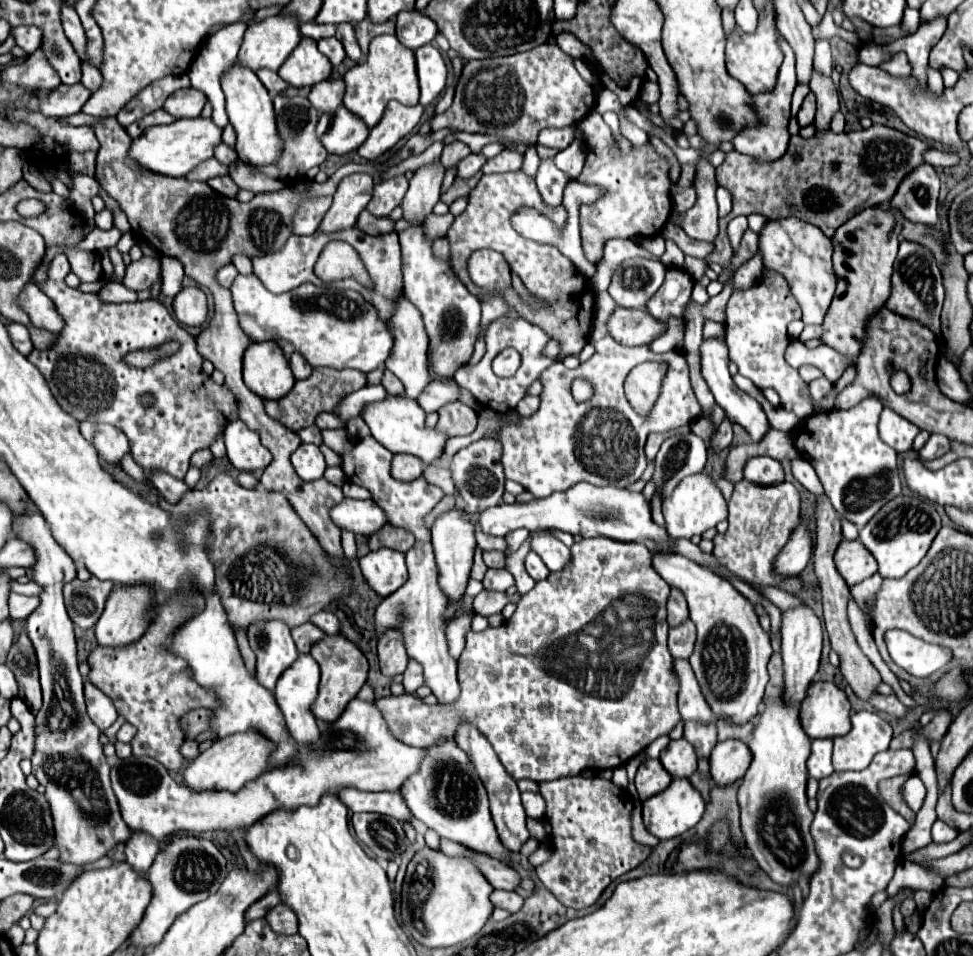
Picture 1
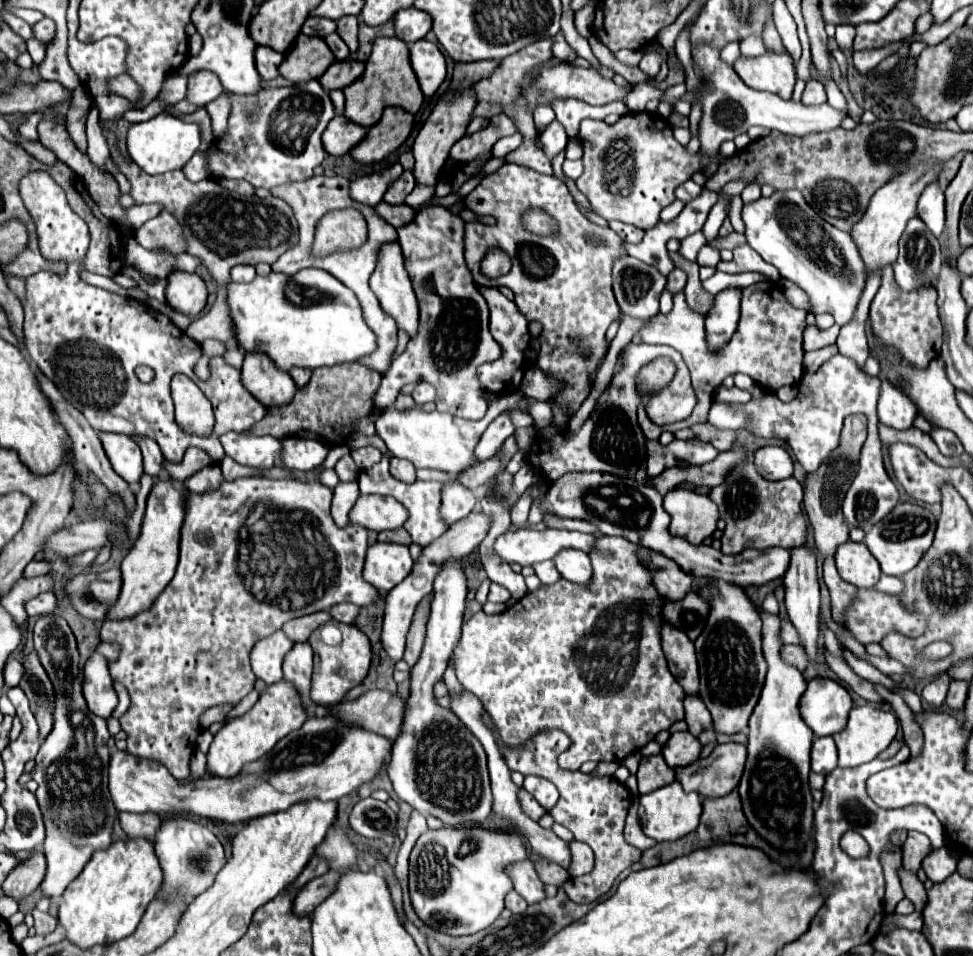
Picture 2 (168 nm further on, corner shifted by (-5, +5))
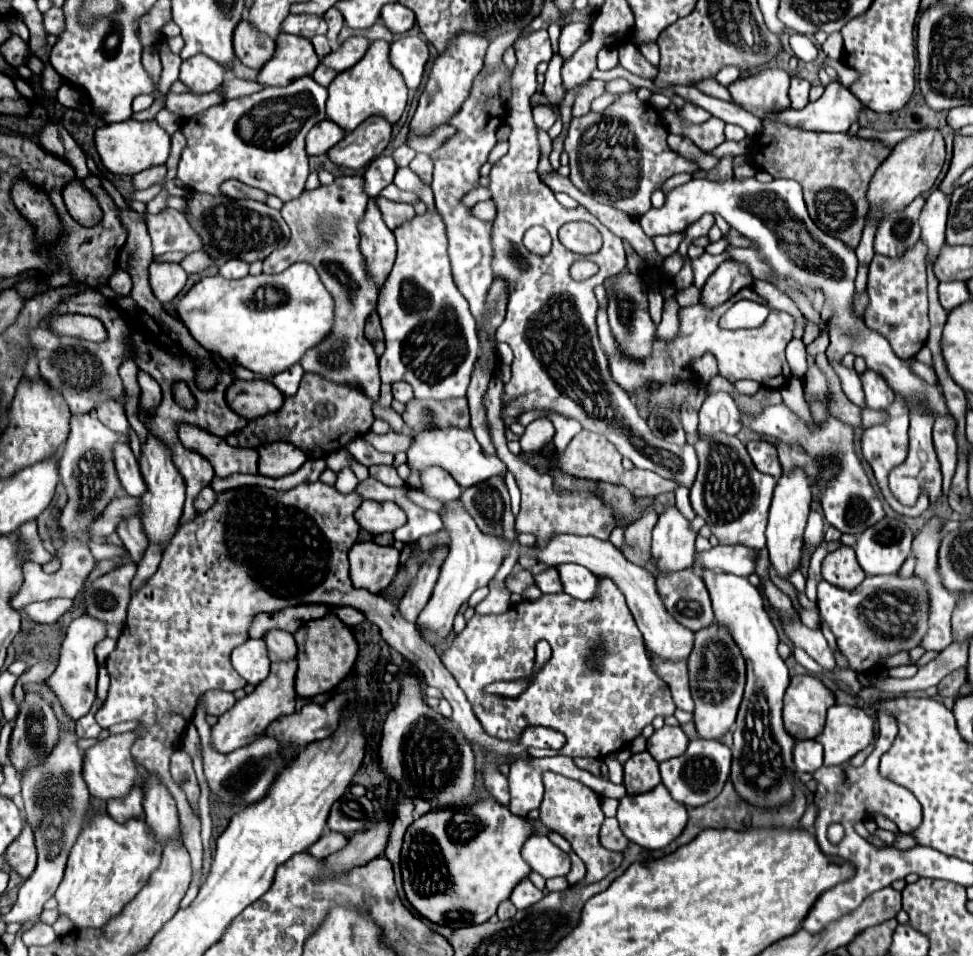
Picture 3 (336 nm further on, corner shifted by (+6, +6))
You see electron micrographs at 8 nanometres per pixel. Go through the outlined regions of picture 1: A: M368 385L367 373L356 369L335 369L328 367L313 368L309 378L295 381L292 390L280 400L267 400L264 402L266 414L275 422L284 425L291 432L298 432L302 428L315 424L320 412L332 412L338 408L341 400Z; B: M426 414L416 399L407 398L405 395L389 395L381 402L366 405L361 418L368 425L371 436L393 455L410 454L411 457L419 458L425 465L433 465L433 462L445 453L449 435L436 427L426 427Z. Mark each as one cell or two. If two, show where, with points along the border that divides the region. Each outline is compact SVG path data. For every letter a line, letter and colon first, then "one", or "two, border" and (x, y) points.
A: one
B: one

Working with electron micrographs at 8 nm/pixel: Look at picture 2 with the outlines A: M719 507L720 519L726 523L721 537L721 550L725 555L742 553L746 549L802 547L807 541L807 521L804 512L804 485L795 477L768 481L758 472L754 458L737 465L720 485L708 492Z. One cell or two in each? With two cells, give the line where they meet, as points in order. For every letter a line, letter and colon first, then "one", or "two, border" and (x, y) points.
A: one

